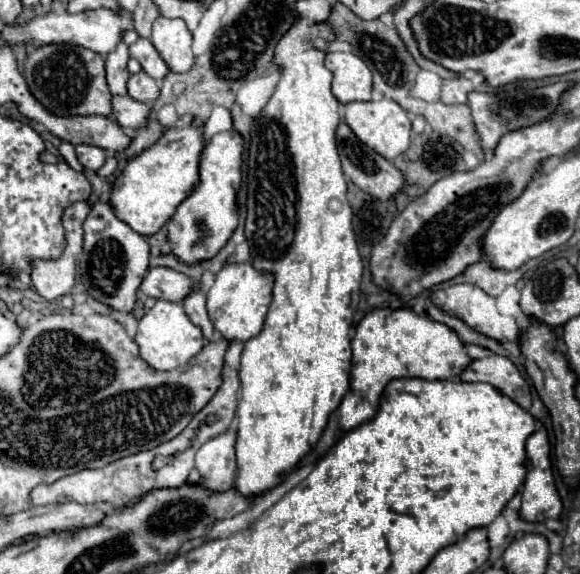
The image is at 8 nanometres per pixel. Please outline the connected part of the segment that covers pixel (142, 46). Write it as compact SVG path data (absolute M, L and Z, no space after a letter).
M139 38L137 42L133 42L129 46L129 56L135 58L141 64L143 72L147 72L155 80L163 80L163 76L169 72L167 64L163 62L159 52L151 44L151 40L147 40L147 38Z

